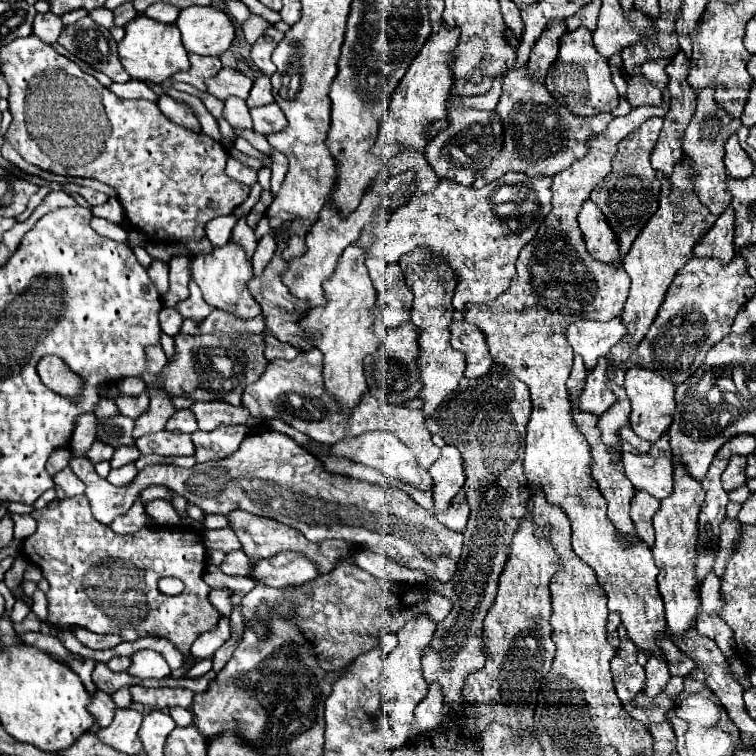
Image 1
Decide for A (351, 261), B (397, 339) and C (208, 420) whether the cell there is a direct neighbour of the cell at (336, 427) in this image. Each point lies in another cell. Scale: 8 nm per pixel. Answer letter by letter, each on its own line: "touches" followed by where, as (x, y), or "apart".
A: touches (325, 389)
B: touches (382, 400)
C: touches (250, 414)

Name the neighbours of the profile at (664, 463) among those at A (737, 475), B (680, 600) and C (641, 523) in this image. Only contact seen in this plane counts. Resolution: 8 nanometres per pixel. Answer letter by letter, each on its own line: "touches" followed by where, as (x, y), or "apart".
A: apart
B: touches (673, 484)
C: touches (648, 493)

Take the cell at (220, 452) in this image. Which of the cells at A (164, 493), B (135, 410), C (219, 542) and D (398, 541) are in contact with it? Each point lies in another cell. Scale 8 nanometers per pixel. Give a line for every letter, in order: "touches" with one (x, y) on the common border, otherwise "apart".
A: apart
B: apart
C: apart
D: touches (226, 456)

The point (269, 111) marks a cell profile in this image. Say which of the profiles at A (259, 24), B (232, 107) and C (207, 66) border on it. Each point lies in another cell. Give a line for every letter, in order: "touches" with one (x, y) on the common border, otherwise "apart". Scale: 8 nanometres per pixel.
A: apart
B: touches (251, 117)
C: apart

